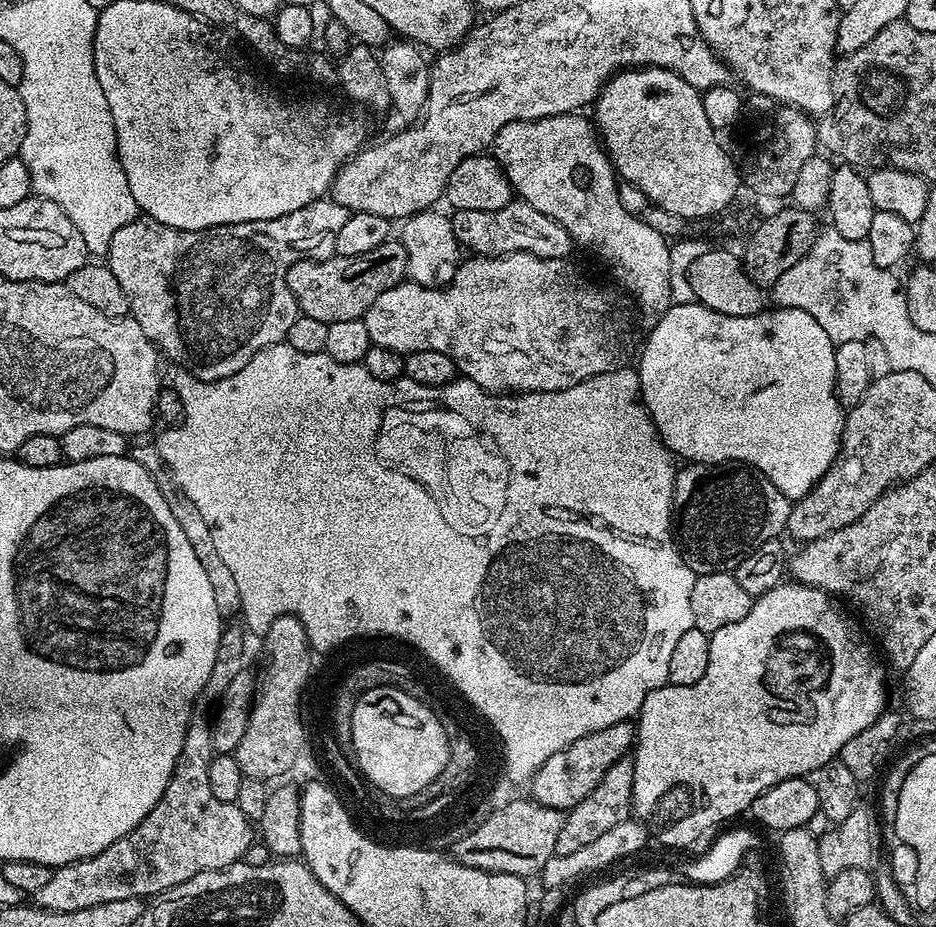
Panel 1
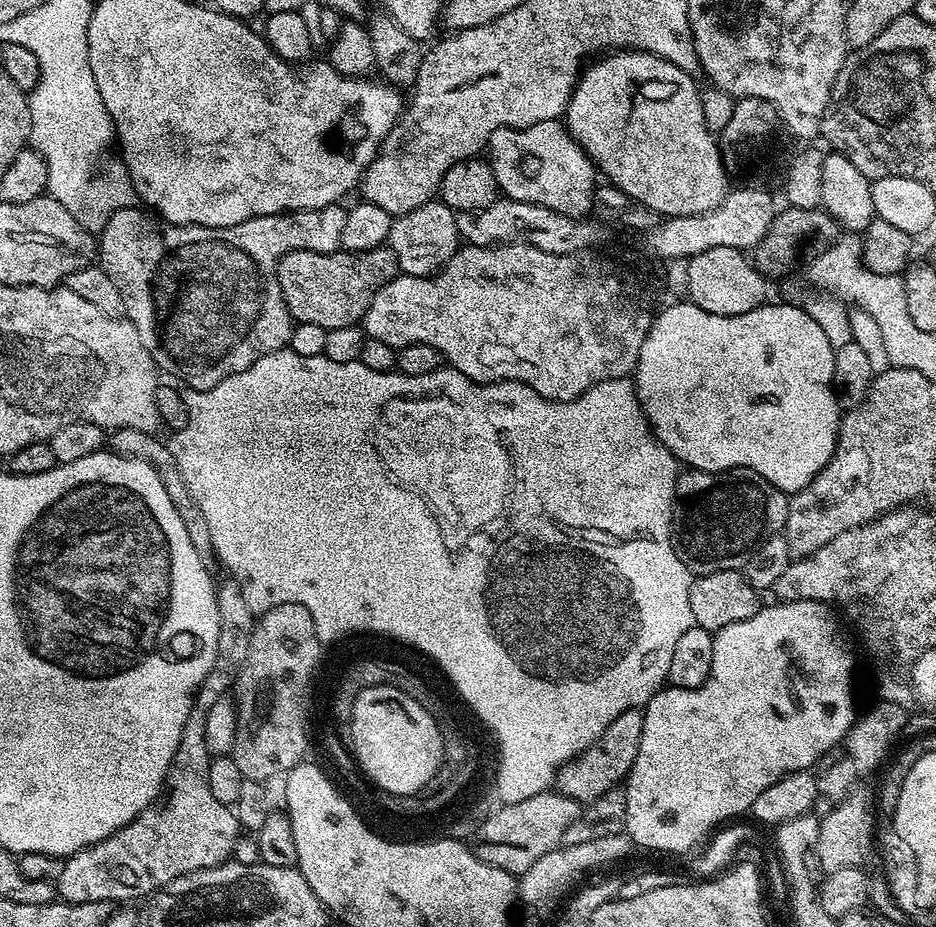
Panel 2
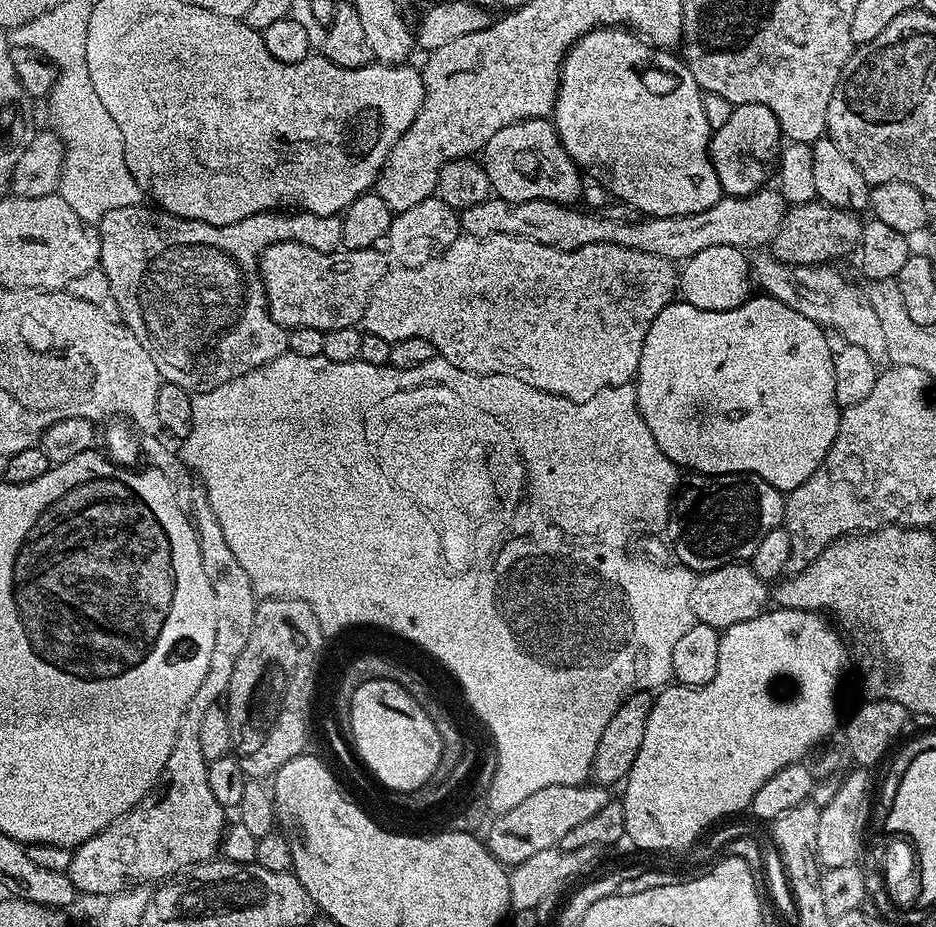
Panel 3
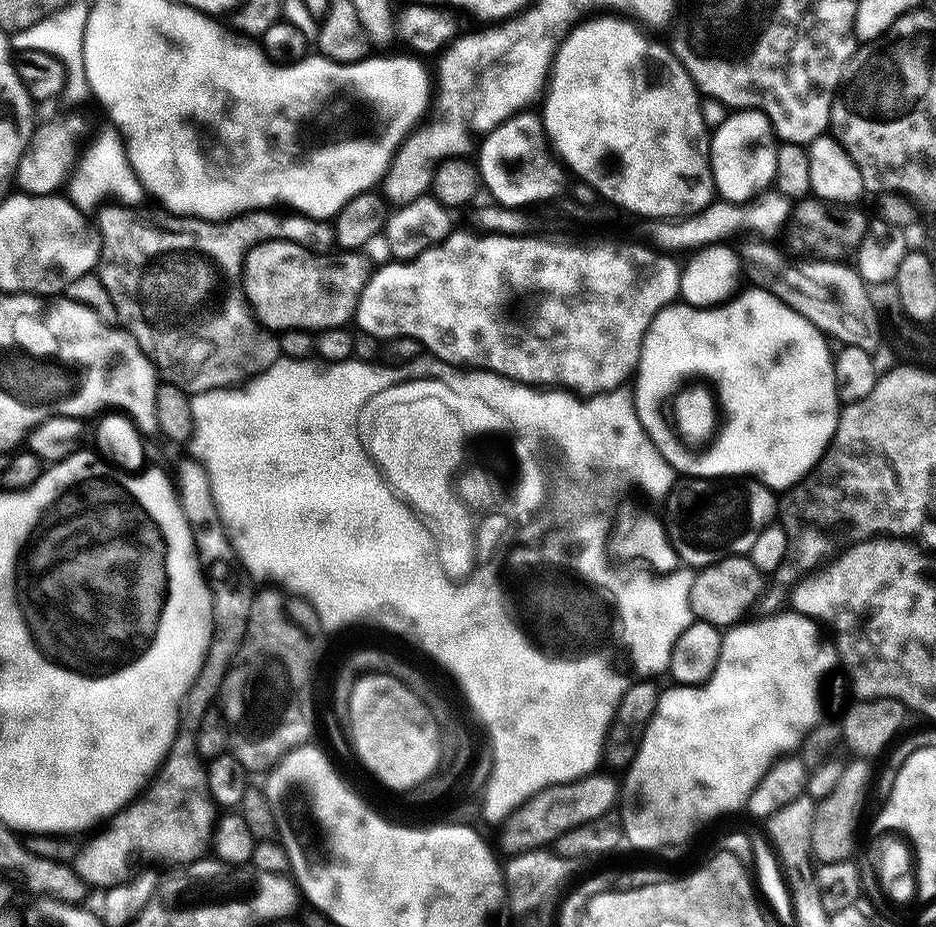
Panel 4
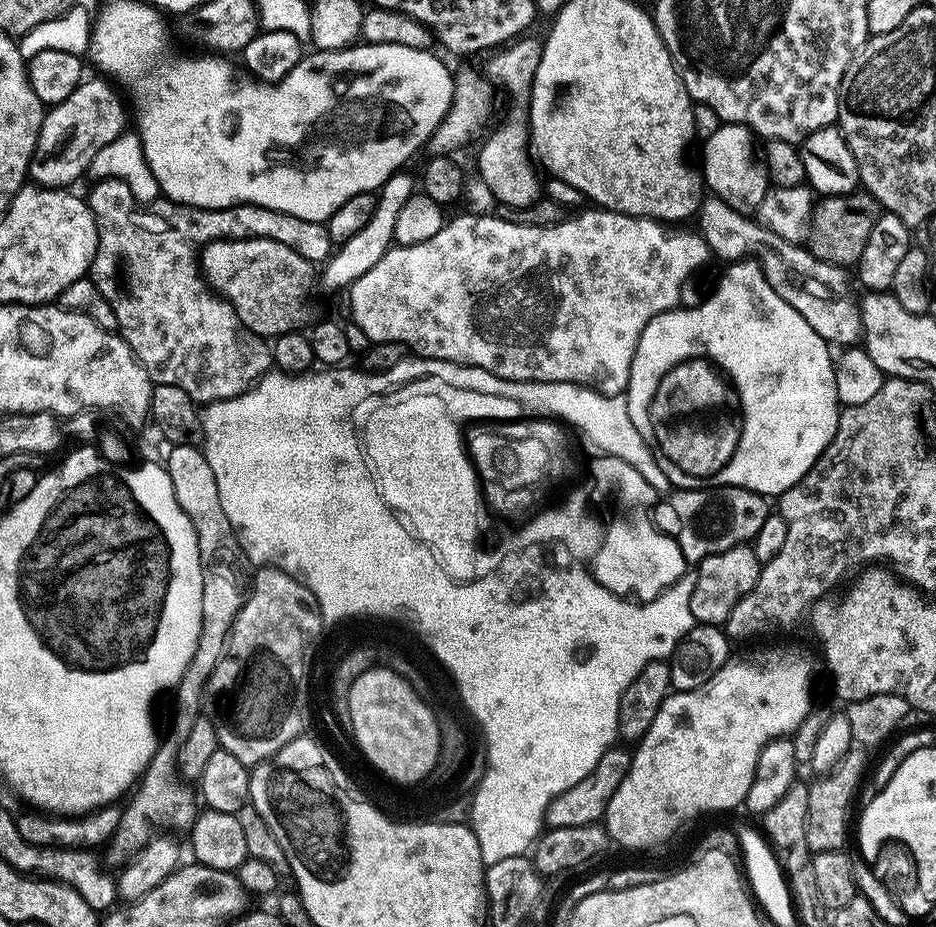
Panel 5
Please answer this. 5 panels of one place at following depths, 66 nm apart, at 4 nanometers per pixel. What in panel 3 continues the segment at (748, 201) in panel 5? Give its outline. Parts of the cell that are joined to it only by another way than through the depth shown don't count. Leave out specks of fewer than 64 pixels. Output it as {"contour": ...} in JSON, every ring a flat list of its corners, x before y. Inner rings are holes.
{"contour":[[744,101,733,107,730,119,722,127,715,129,709,141,709,156,721,191,729,196,749,196,765,185,770,164,779,157,782,146,780,123,768,106,759,101]]}

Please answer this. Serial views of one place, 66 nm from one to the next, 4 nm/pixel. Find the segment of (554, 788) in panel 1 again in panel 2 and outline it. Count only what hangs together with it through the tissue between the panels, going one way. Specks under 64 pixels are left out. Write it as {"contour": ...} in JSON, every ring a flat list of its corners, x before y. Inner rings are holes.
{"contour":[[631,708,614,718,614,722,610,722,608,729,587,750,580,753,575,760,567,760,560,766,554,781,555,791,574,798,582,806,591,805,593,800,602,798,602,794,617,787,631,772,642,746,643,729,644,714,641,709]]}

